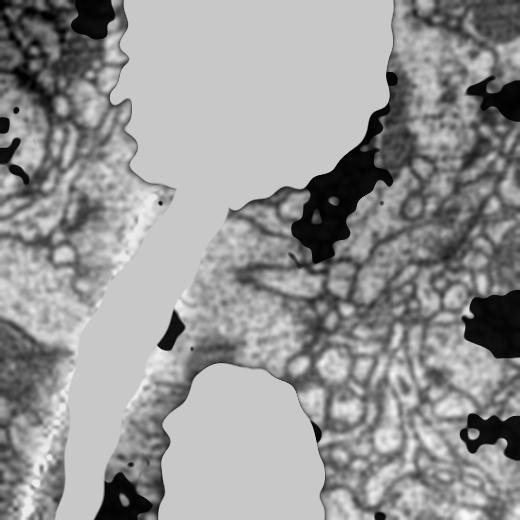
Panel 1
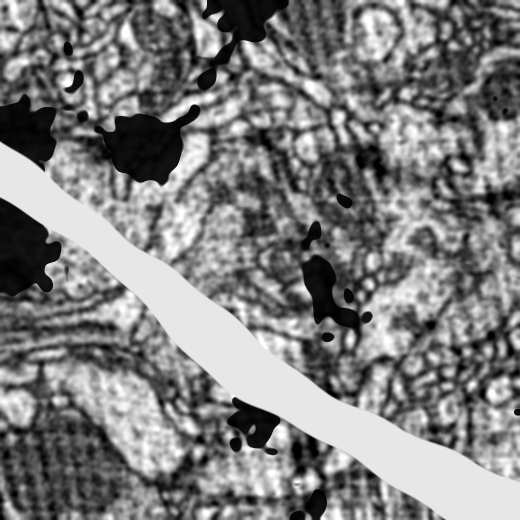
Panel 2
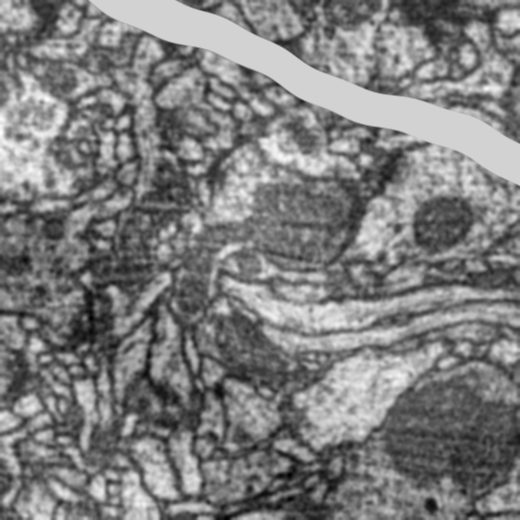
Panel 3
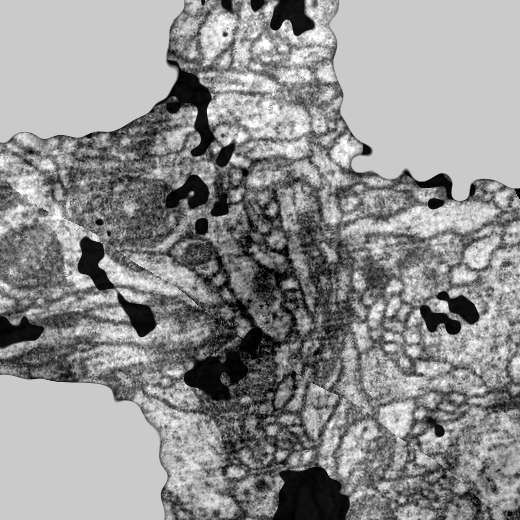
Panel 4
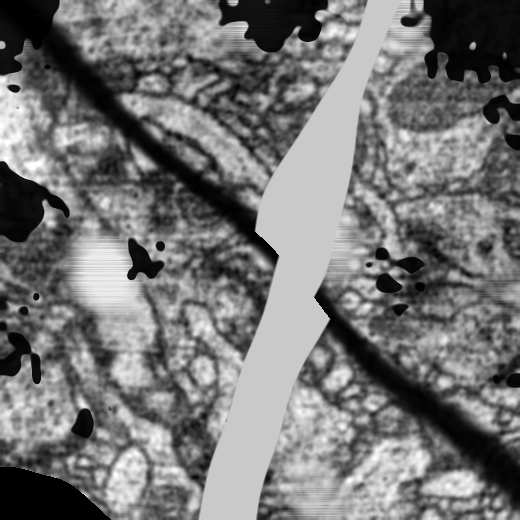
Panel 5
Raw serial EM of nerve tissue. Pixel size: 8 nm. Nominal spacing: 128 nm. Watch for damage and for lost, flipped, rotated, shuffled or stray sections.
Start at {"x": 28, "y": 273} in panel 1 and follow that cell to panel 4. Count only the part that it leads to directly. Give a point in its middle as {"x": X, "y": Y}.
{"x": 186, "y": 449}

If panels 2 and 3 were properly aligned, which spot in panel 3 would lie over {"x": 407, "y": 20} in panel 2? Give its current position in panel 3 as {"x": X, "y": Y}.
{"x": 88, "y": 19}

